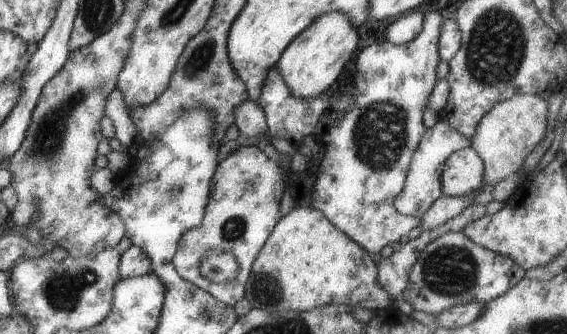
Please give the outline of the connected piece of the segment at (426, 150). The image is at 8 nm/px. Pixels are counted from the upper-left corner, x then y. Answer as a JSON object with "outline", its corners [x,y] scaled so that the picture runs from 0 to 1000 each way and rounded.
{"outline":[[[778,353],[765,380],[753,383],[741,431],[734,446],[720,500],[720,521],[707,569],[707,578],[697,593],[697,626],[711,644],[728,644],[739,650],[750,644],[750,635],[776,593],[780,578],[778,521],[785,479],[806,449],[831,437],[831,419],[810,392],[794,380],[792,365]]]}

